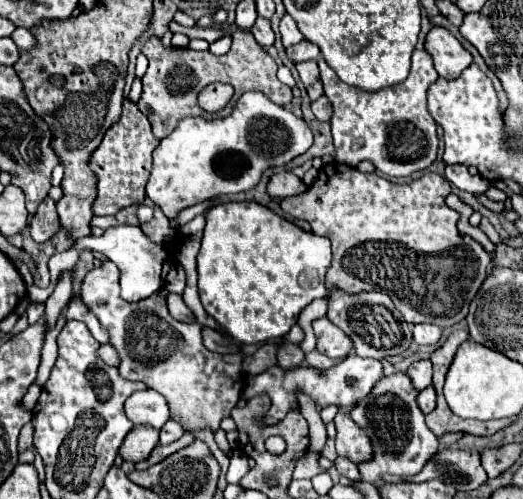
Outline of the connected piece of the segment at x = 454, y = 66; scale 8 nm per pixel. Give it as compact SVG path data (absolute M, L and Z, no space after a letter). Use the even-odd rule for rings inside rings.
M432 27L426 35L426 51L434 59L434 67L440 77L454 79L472 63L472 55L464 45L444 27Z

